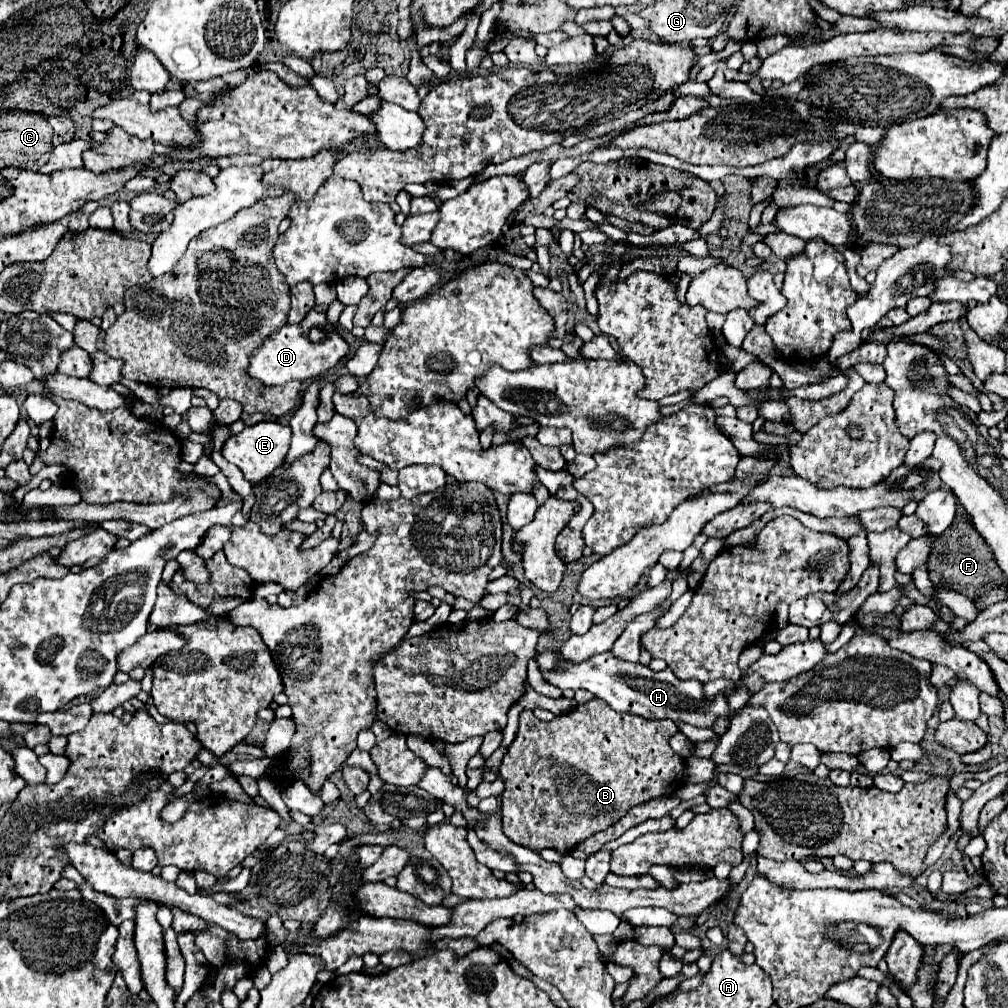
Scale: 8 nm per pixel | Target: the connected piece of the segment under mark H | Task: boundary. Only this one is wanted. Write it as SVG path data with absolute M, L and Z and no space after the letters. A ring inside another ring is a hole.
M543 652L537 662L539 668L543 672L543 678L561 688L561 690L589 690L593 692L597 698L605 700L615 712L629 712L647 720L663 720L669 718L675 724L679 722L687 722L691 726L697 728L709 728L715 726L715 722L719 718L731 720L733 712L729 710L729 700L725 694L717 694L713 698L713 702L707 704L707 696L703 690L703 684L697 680L679 680L673 670L665 668L661 672L651 670L649 666L643 664L631 664L631 662L623 662L611 656L611 652L603 652L597 654L577 666L569 666L569 670L549 670L549 666L553 664L553 658L557 658L555 652Z

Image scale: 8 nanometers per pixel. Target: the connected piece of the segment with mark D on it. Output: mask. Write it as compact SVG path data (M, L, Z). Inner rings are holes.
M311 310L303 322L299 322L295 326L285 324L281 330L277 330L277 334L269 336L269 340L253 354L247 372L249 372L249 376L261 380L267 386L285 384L291 380L305 382L305 380L311 380L315 376L325 374L331 368L335 368L347 354L349 354L347 340L337 332L337 328L333 324L327 322L325 314ZM315 326L317 328L321 326L323 330L327 330L327 338L317 342L317 344L309 340L309 330Z

